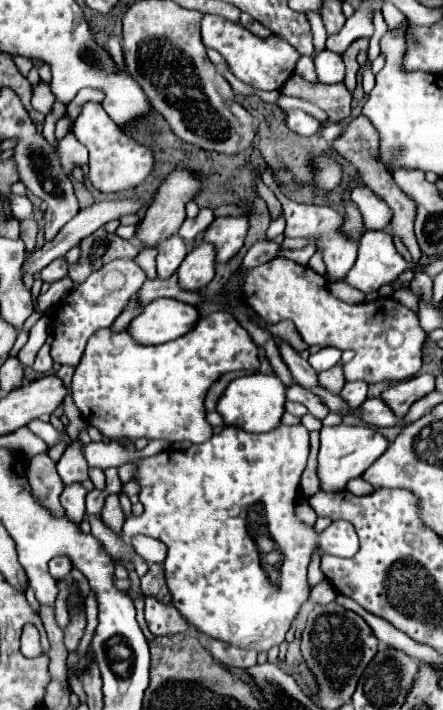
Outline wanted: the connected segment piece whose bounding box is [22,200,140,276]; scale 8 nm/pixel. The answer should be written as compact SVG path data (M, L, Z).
M104 200L104 202L96 202L96 204L92 204L92 206L84 208L84 210L80 210L80 212L76 214L76 218L72 218L72 220L56 234L54 240L46 240L42 248L34 250L34 252L24 260L24 264L22 264L22 276L24 276L24 274L32 274L32 276L34 276L34 274L40 272L44 266L48 266L52 260L64 256L70 248L78 246L82 238L90 236L94 230L102 228L106 222L118 220L118 218L124 216L124 214L136 214L138 208L140 208L140 202L138 202L138 200Z

